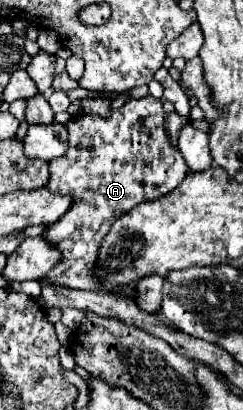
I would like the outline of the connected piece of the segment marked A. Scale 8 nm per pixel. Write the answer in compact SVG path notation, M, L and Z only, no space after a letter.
M152 96L128 100L108 116L76 116L66 124L66 130L70 134L68 150L64 156L50 160L50 180L46 186L52 192L68 192L72 208L56 224L44 228L42 238L60 252L60 260L38 282L96 292L98 284L92 266L100 240L112 222L136 204L172 192L188 174L188 164L184 164L184 156L180 156L180 150L164 130L162 102Z

